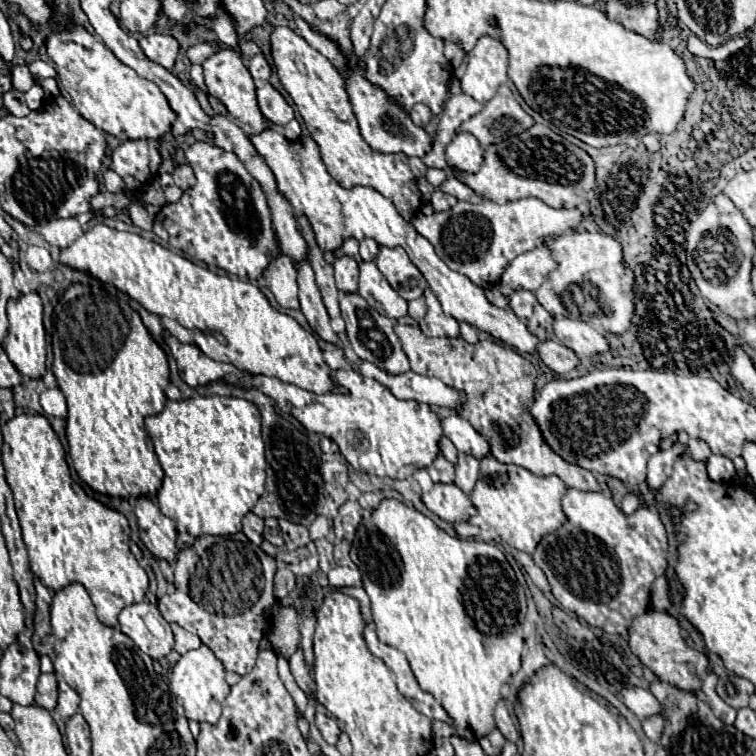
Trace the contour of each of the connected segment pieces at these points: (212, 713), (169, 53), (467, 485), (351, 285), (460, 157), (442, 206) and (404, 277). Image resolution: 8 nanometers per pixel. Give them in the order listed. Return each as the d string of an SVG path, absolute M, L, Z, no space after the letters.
M201 645L195 651L185 653L177 661L177 665L173 667L173 673L171 673L169 689L177 697L187 719L197 721L197 723L211 723L211 725L217 725L217 721L221 717L221 703L229 695L229 685L225 683L225 669L223 669L221 661L217 661L213 651L205 645Z
M145 35L139 39L139 45L151 61L159 63L167 71L173 71L173 65L179 53L179 45L171 35Z
M459 453L457 465L455 465L455 485L461 491L471 493L471 489L477 481L477 473L479 473L479 461L473 455Z
M339 257L333 263L337 289L343 293L357 293L357 261L351 257Z
M457 133L447 145L447 163L469 173L477 173L483 161L483 149L471 133Z
M437 189L437 191L433 193L433 197L431 197L431 205L433 205L433 209L435 209L435 211L451 209L455 203L457 203L457 199L455 199L455 197L449 197L447 193L441 193L439 189Z
M381 247L377 255L377 267L389 281L389 285L405 299L417 299L423 295L423 289L427 287L427 281L423 279L421 271L409 261L407 253L401 247L389 249Z

